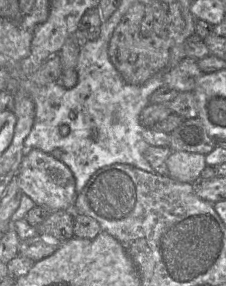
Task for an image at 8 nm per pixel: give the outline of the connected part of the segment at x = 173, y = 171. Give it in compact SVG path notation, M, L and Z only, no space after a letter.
M172 151L167 158L168 176L182 183L196 183L205 169L205 155L185 151Z

